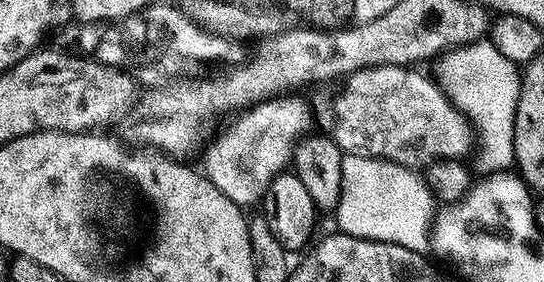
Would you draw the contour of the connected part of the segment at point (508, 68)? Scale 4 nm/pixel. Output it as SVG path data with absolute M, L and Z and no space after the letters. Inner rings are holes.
M489 39L451 49L438 63L437 84L470 122L480 145L482 141L483 167L486 171L509 170L514 165L514 116L520 84L519 66L504 59Z

